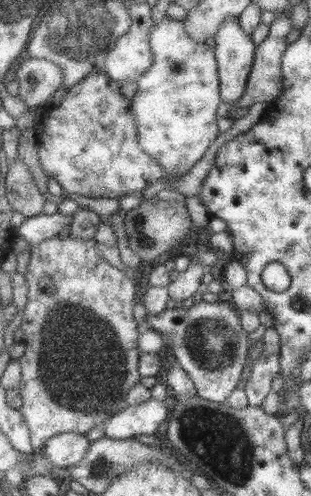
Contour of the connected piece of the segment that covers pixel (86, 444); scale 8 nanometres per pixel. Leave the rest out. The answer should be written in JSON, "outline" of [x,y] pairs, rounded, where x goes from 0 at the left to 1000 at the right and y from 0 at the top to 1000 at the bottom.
{"outline":[[[206,873],[164,883],[145,907],[135,909],[141,921],[177,938],[177,948],[215,946],[257,933],[299,891],[280,879],[244,873]]]}

